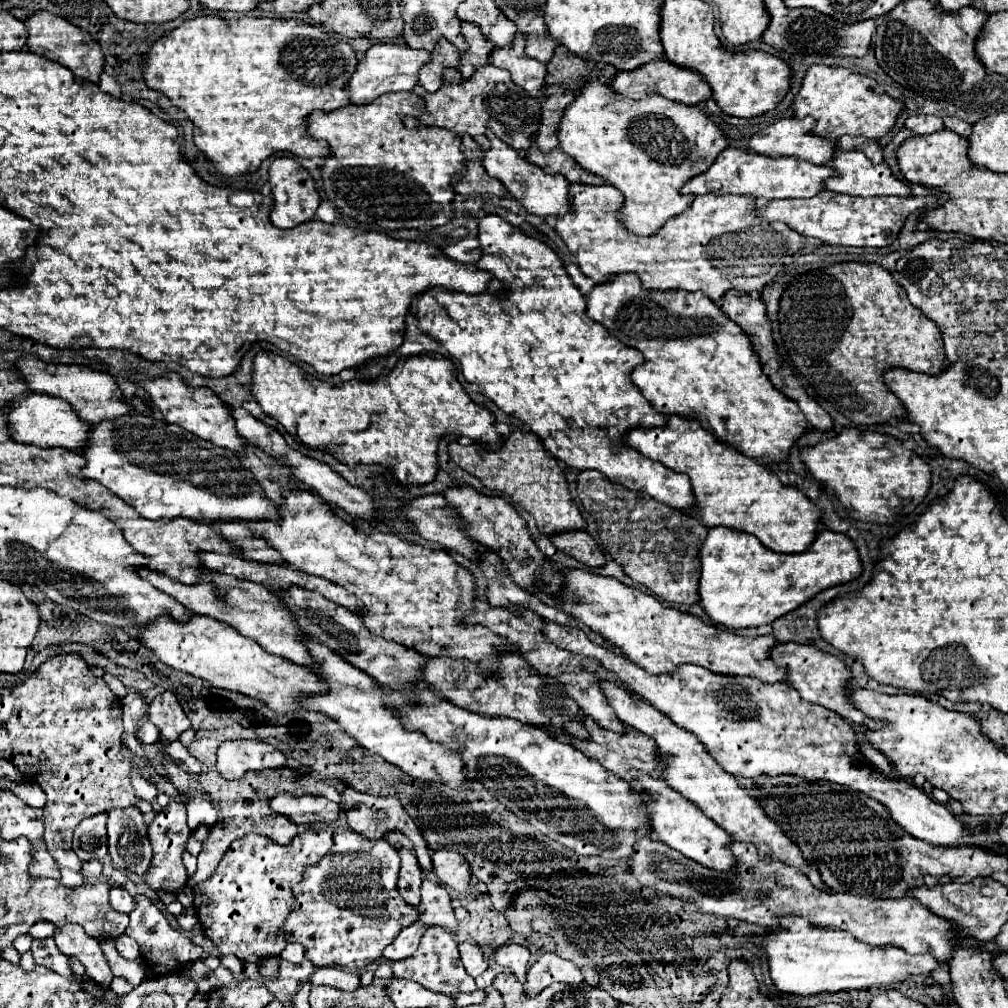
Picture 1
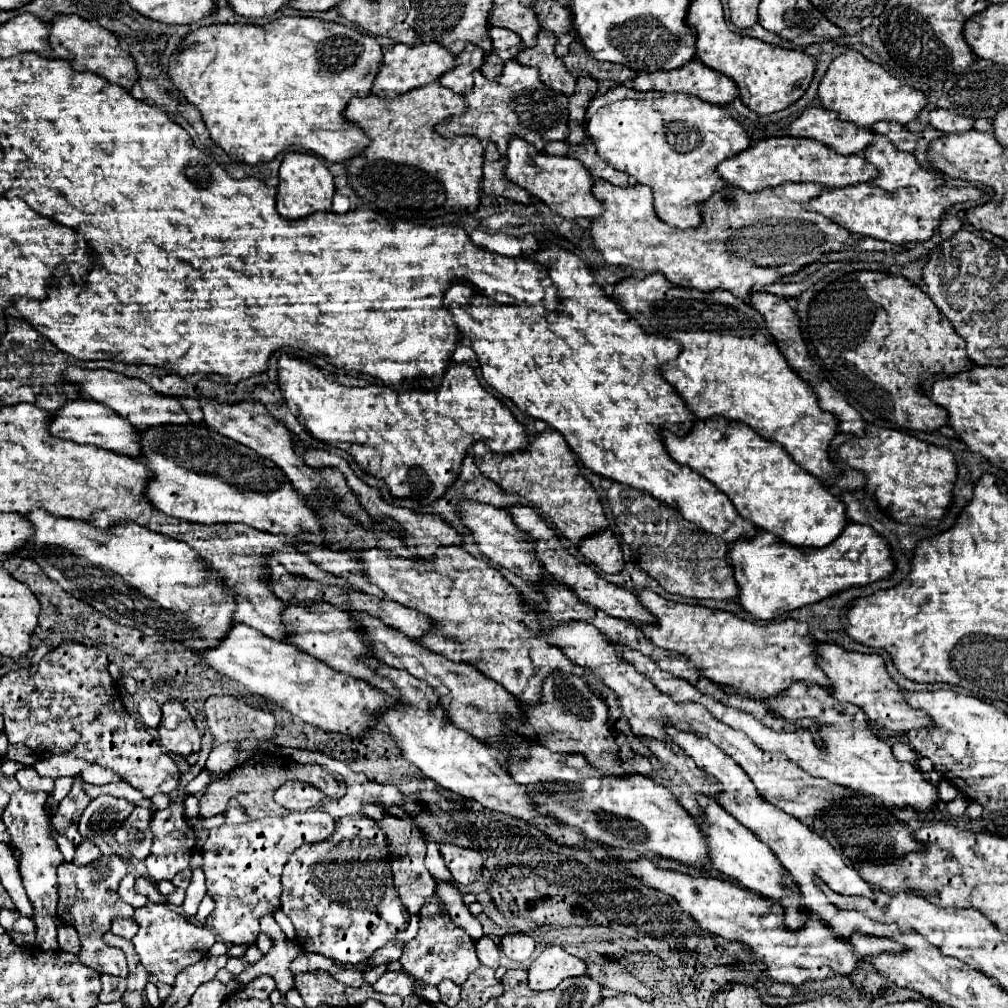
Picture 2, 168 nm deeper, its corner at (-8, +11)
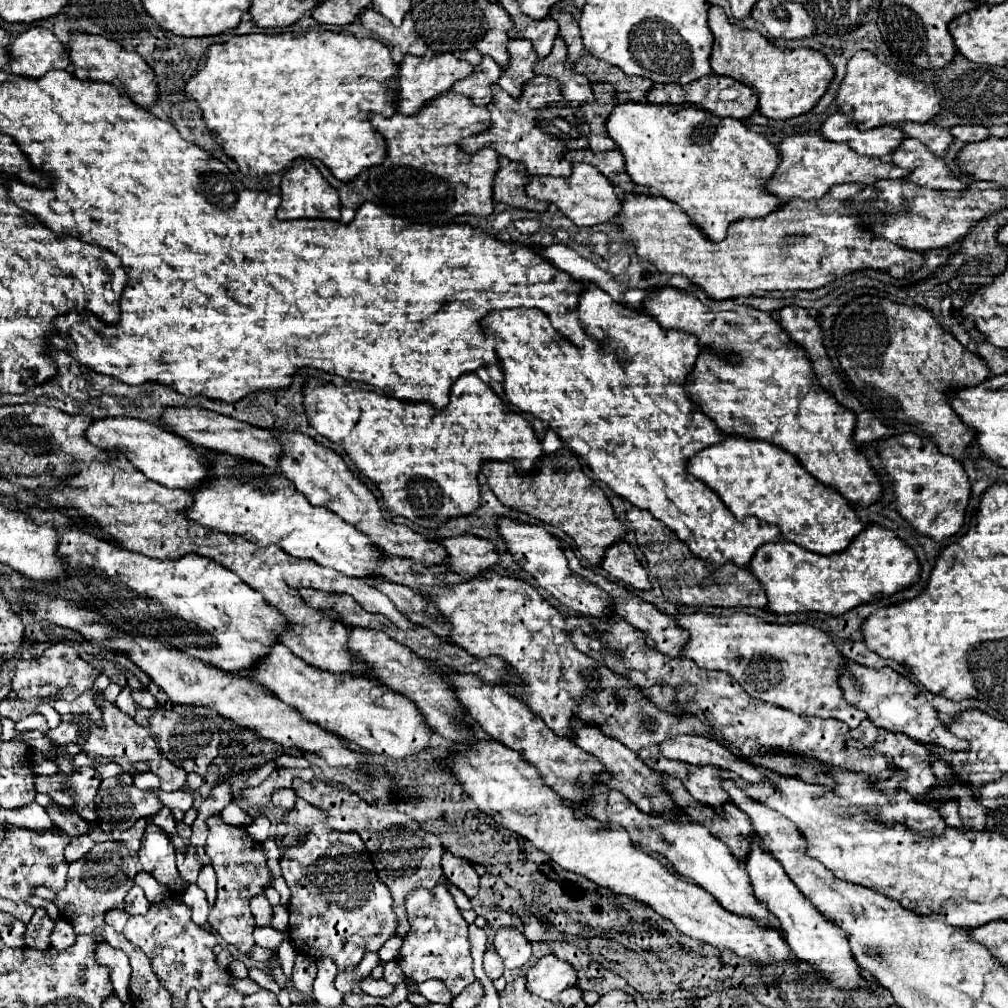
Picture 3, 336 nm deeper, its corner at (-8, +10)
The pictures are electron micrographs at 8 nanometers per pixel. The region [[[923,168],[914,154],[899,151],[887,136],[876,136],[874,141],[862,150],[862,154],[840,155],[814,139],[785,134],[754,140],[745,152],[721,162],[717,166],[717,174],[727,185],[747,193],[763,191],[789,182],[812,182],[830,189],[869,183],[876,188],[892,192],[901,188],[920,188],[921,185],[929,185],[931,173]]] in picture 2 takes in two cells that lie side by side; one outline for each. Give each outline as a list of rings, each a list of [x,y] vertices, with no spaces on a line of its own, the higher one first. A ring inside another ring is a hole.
[[[785,134],[785,136],[754,140],[745,152],[721,162],[717,166],[717,174],[727,185],[747,193],[755,193],[789,182],[812,182],[825,185],[826,188],[840,189],[872,181],[873,178],[877,178],[878,169],[874,168],[873,164],[869,164],[862,154],[840,155],[834,149],[814,139]]]
[[[876,136],[862,150],[862,156],[878,169],[877,178],[868,181],[876,188],[892,192],[901,188],[920,188],[931,181],[931,173],[923,169],[915,155],[899,151],[887,136]]]

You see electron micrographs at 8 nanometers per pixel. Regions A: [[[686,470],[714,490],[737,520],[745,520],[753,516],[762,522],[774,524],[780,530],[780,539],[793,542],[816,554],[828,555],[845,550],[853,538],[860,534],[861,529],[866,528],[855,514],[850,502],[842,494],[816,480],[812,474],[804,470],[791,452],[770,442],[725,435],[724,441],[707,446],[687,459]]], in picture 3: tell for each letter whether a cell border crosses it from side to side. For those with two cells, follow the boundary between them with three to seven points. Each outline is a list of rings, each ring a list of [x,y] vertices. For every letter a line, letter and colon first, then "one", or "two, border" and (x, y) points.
A: one

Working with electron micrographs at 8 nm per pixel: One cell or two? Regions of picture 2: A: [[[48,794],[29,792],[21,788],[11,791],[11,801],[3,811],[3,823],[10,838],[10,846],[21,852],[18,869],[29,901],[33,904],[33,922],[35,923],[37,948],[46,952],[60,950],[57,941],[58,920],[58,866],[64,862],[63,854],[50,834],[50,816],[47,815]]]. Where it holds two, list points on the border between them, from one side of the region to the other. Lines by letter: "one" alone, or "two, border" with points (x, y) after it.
A: one

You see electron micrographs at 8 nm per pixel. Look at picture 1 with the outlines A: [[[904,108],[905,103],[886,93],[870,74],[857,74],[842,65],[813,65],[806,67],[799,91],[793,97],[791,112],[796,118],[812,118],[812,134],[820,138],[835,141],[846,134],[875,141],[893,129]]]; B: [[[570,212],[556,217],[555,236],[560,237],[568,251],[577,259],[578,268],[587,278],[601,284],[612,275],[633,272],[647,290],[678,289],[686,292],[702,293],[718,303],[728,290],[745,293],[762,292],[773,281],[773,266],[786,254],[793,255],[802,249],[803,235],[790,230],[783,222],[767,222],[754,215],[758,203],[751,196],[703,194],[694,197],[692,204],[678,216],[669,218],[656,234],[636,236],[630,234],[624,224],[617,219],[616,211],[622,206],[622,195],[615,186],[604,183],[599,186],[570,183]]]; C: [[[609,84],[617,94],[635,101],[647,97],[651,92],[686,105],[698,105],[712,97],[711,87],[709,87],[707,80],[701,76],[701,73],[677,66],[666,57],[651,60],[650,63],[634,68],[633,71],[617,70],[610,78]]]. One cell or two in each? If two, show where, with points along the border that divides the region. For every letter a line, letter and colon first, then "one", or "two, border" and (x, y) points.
A: one
B: one
C: one

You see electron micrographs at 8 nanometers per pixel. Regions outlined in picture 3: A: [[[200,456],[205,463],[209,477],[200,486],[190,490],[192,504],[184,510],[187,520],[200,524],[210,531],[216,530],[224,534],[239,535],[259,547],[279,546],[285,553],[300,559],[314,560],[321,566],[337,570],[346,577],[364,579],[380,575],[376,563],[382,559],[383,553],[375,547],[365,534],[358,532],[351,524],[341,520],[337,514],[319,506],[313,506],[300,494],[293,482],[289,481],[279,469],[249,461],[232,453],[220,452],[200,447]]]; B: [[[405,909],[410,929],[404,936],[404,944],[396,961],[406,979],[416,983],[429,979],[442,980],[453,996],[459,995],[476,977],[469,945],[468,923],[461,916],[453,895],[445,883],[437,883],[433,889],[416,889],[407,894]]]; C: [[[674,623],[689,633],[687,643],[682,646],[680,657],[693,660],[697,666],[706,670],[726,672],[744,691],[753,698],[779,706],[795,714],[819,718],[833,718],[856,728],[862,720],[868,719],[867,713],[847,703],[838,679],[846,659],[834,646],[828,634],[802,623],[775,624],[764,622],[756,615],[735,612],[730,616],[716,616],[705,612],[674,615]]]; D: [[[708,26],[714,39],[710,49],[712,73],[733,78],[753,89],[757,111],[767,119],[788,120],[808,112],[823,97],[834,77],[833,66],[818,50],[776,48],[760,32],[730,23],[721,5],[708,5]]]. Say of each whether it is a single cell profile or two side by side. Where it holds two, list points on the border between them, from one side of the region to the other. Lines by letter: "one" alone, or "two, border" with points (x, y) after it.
A: one
B: one
C: one
D: one

